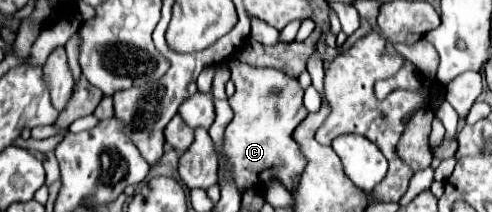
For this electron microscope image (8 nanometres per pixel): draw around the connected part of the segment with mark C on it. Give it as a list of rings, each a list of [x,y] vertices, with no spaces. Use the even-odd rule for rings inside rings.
[[[240,60],[232,62],[230,72],[232,72],[232,82],[236,84],[234,96],[228,98],[228,102],[230,102],[232,110],[234,110],[234,118],[226,128],[222,154],[230,162],[230,170],[232,170],[232,177],[236,182],[237,188],[240,188],[240,192],[242,192],[242,190],[246,190],[250,186],[260,186],[260,184],[268,182],[270,178],[276,178],[290,190],[294,186],[294,180],[298,178],[298,174],[306,166],[306,158],[302,156],[298,144],[292,138],[294,128],[308,114],[304,104],[302,104],[304,92],[300,88],[298,80],[290,78],[290,76],[286,76],[280,70],[274,70],[274,68],[252,68],[248,64],[242,64]]]

